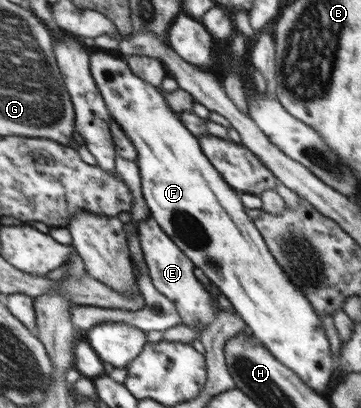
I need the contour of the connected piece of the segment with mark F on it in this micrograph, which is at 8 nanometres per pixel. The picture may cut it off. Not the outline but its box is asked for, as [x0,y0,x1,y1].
[89,49,332,392]

